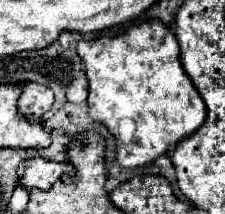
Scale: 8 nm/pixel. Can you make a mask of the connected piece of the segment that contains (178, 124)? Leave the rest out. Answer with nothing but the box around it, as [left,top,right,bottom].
[76,19,206,167]

